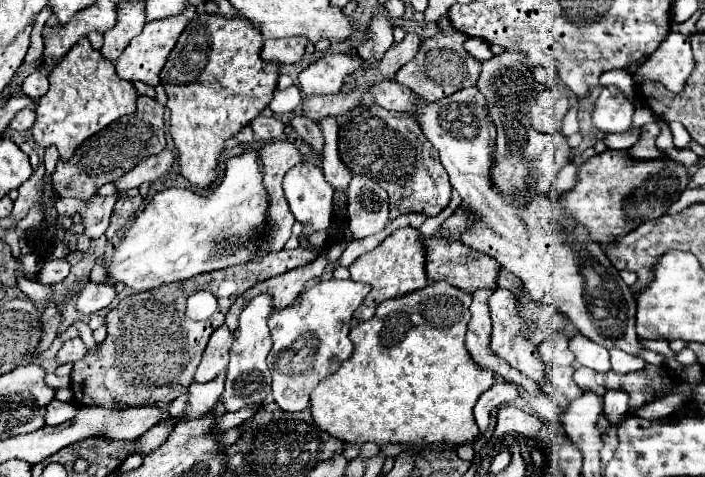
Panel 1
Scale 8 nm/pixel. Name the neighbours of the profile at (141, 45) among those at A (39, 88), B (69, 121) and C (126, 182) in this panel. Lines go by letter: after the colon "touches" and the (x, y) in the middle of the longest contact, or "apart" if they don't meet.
A: apart
B: touches (118, 75)
C: apart

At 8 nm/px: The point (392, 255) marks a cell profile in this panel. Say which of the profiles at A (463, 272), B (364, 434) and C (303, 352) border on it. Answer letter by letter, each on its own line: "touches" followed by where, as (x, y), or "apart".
A: touches (424, 259)
B: touches (391, 299)
C: touches (366, 294)

